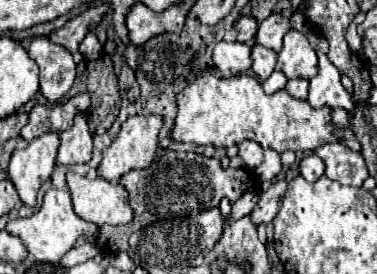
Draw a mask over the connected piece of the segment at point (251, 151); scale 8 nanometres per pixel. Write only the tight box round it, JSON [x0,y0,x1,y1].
[239,140,263,170]

